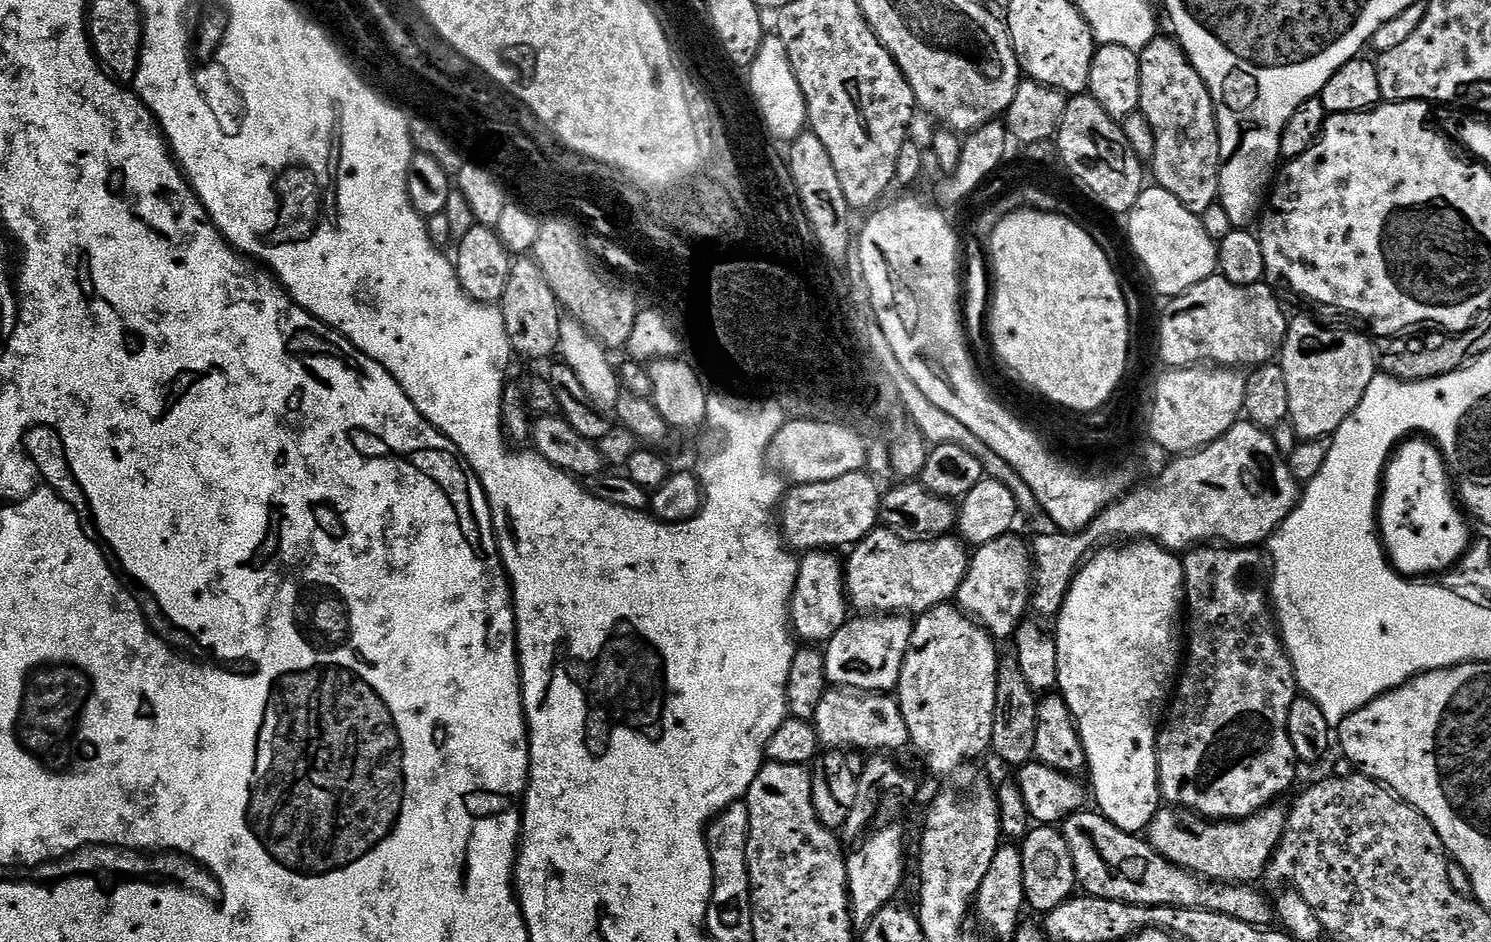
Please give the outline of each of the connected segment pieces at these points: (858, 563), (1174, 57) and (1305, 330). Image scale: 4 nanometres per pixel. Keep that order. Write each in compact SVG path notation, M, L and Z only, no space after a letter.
M883 526L875 527L872 532L862 537L848 553L850 553L848 560L846 556L846 563L844 564L844 590L848 594L849 605L851 605L853 609L873 608L871 611L876 614L919 614L921 612L928 612L931 608L937 608L939 604L955 601L956 591L958 590L958 586L962 586L970 559L969 549L966 547L964 541L955 535L939 536L933 540L907 540Z
M1164 34L1157 35L1140 51L1140 69L1142 70L1142 98L1140 112L1146 114L1146 122L1154 130L1154 158L1150 161L1150 176L1162 190L1174 194L1186 210L1201 216L1208 207L1217 204L1220 198L1220 139L1218 122L1210 90L1202 82L1202 74L1194 70L1188 55L1175 39L1167 40Z
M1292 316L1288 322L1288 333L1278 353L1282 374L1286 374L1286 387L1290 393L1290 410L1287 420L1292 423L1301 441L1323 440L1340 429L1342 422L1354 414L1358 402L1366 394L1370 382L1378 375L1378 352L1360 332L1348 328L1327 328L1308 316Z

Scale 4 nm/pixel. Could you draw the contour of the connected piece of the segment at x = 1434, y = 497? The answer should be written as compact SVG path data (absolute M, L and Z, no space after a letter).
M1412 464L1412 512L1420 512L1420 520L1416 520L1412 512L1404 512L1404 516L1392 512L1392 516L1384 516L1386 543L1399 560L1406 578L1420 578L1430 570L1448 570L1451 574L1469 549L1472 537L1450 490L1449 469L1440 464Z

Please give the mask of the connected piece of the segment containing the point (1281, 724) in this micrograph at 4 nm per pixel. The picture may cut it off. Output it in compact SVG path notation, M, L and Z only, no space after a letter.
M1215 547L1196 548L1182 560L1186 593L1186 655L1182 660L1182 671L1174 684L1174 695L1171 697L1166 719L1156 738L1156 757L1160 795L1165 805L1185 808L1186 811L1195 812L1197 816L1203 816L1212 822L1235 822L1253 816L1255 812L1261 812L1273 802L1279 801L1276 799L1296 780L1298 761L1294 746L1290 746L1286 718L1290 718L1290 706L1296 700L1298 689L1296 675L1292 672L1292 661L1288 659L1288 651L1280 639L1270 603L1270 568L1266 563L1265 553L1256 548Z

